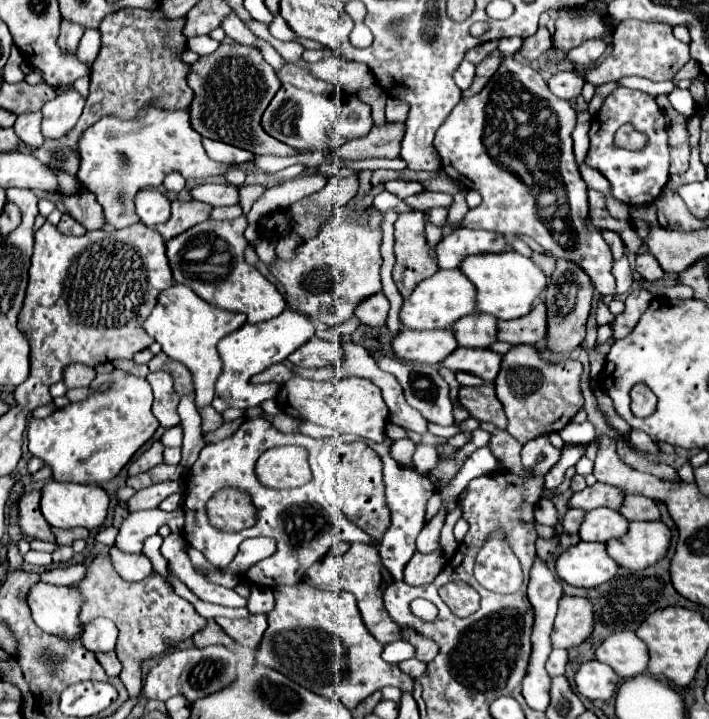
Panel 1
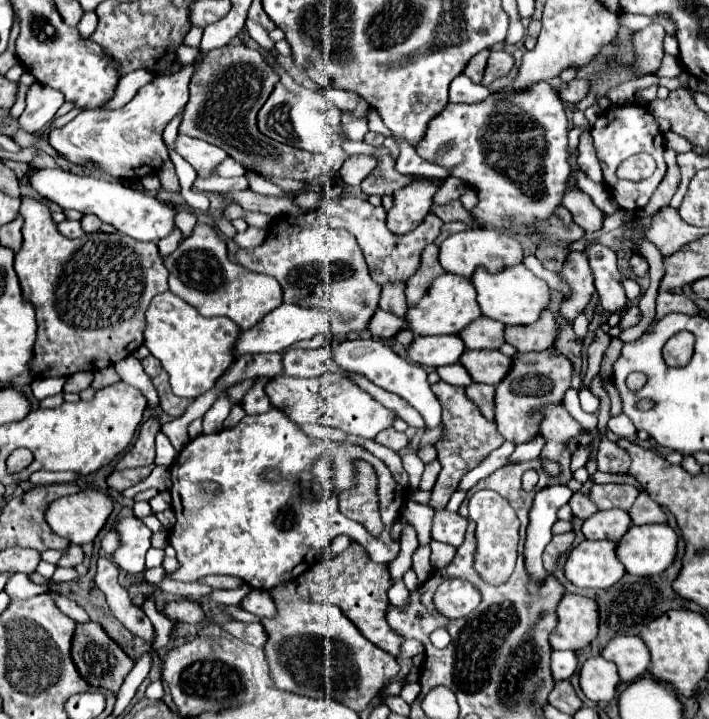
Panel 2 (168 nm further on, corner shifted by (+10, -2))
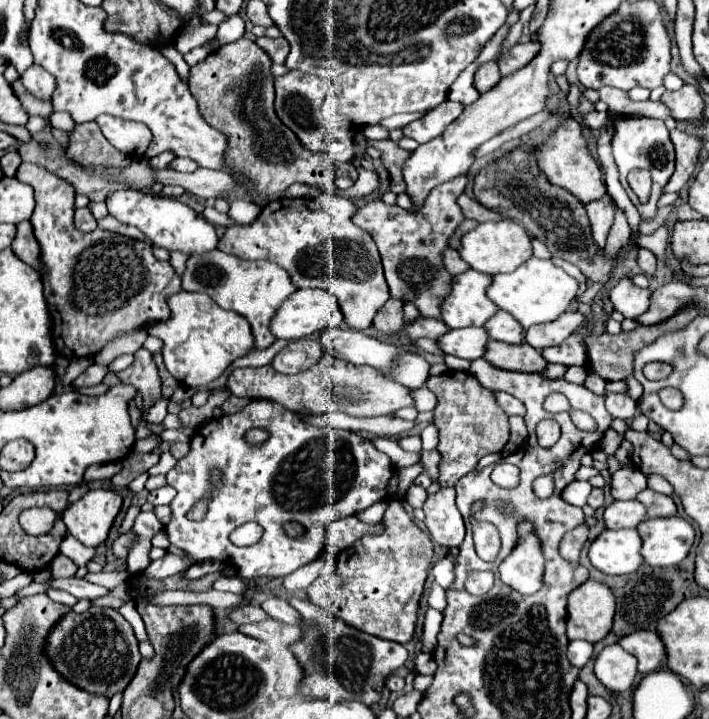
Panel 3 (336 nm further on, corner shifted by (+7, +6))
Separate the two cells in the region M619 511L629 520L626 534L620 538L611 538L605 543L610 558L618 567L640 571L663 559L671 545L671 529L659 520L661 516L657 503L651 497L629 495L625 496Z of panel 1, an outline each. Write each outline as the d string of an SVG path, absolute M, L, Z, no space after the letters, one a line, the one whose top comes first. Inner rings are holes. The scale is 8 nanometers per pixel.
M642 495L625 496L619 511L629 522L656 521L661 517L657 503L651 497Z
M660 520L632 521L626 534L607 540L605 545L618 567L640 571L665 557L670 540L671 529Z

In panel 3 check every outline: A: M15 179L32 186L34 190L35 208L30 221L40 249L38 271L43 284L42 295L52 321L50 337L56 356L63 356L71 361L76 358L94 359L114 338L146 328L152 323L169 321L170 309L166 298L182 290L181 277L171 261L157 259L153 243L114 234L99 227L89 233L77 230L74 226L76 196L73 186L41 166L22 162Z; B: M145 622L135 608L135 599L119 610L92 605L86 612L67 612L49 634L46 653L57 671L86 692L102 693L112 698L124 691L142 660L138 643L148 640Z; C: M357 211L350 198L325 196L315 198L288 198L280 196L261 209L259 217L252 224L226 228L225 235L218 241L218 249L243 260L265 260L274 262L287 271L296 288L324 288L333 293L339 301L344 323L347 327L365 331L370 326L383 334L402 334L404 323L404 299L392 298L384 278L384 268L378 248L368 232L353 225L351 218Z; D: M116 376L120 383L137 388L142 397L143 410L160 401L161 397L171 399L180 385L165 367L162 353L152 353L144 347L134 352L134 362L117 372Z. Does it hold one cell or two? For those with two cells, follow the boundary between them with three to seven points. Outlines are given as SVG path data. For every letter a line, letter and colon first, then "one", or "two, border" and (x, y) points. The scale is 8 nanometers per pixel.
A: one
B: two, border (117, 610), (131, 626), (133, 635), (138, 642)
C: two, border (391, 298), (376, 312), (372, 319), (372, 325)
D: two, border (152, 353), (151, 356), (161, 382), (162, 396)

